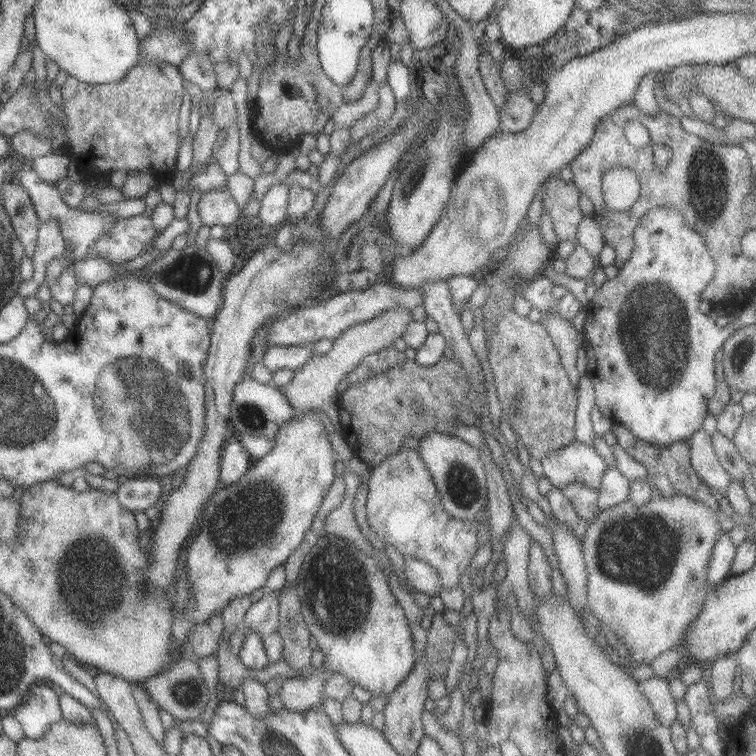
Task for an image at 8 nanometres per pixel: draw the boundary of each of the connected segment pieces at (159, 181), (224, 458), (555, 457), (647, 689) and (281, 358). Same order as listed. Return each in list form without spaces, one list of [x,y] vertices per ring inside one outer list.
[[[138,58],[135,66],[131,67],[121,80],[109,84],[92,85],[79,82],[79,80],[68,76],[60,87],[61,105],[58,108],[63,112],[63,116],[67,118],[65,126],[59,122],[59,128],[63,128],[63,134],[65,134],[65,141],[63,141],[63,145],[60,148],[65,150],[67,156],[71,158],[72,170],[81,170],[88,175],[111,174],[115,170],[123,170],[127,175],[135,174],[135,172],[151,172],[151,178],[155,180],[154,188],[163,188],[163,184],[167,184],[167,180],[171,180],[171,174],[175,173],[175,160],[180,147],[179,137],[177,137],[177,113],[179,112],[183,95],[182,80],[183,78],[176,66],[164,64],[163,62],[160,64],[158,62],[148,62],[145,58]]]
[[[237,436],[229,437],[223,444],[219,461],[220,486],[231,485],[245,473],[251,457],[243,450]]]
[[[577,441],[547,452],[547,456],[543,456],[539,462],[544,478],[558,489],[574,482],[597,489],[601,474],[606,469],[605,461],[592,446]]]
[[[653,677],[636,683],[658,724],[669,728],[675,720],[675,701],[670,695],[668,681],[663,677]]]
[[[275,345],[265,349],[260,360],[273,372],[277,369],[294,371],[301,367],[311,355],[311,345]]]

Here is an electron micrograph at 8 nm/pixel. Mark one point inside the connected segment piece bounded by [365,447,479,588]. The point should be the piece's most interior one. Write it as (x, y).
(402, 508)

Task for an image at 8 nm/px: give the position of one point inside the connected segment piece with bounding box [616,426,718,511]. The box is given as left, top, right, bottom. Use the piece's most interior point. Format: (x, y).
(669, 470)

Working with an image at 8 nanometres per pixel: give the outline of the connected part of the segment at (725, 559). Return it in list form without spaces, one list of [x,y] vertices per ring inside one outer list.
[[[723,532],[720,536],[717,536],[714,550],[711,550],[711,557],[707,562],[707,570],[705,570],[707,583],[711,586],[718,586],[732,576],[729,568],[733,562],[735,550],[735,546],[726,533]]]

